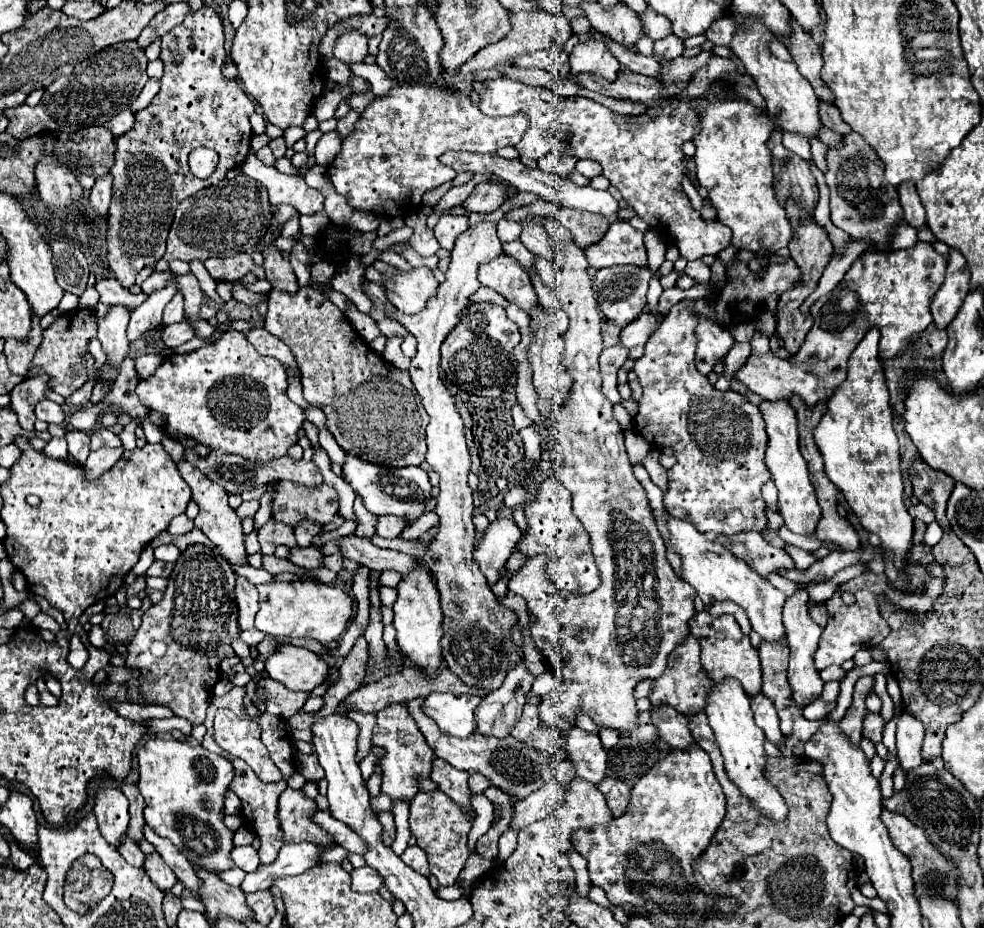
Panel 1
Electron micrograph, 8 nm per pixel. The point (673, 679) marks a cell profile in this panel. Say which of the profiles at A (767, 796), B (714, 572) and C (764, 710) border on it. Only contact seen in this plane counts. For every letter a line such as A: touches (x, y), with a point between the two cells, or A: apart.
A: touches (708, 697)
B: apart
C: apart

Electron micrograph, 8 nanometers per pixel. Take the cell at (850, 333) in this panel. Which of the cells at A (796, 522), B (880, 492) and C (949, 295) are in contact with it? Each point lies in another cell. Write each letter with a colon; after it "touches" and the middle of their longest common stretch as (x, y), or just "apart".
A: touches (776, 401)
B: touches (852, 352)
C: touches (937, 291)

